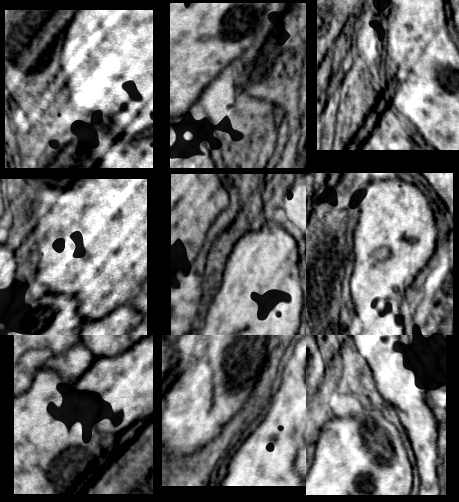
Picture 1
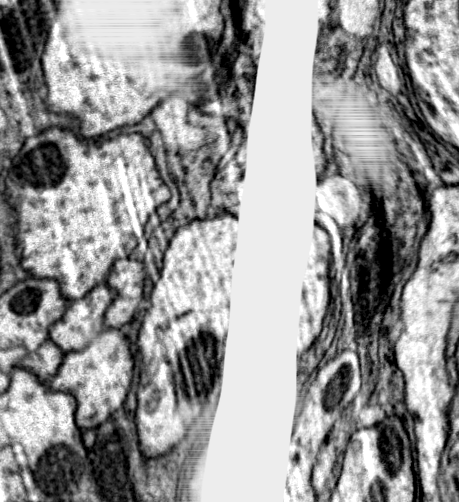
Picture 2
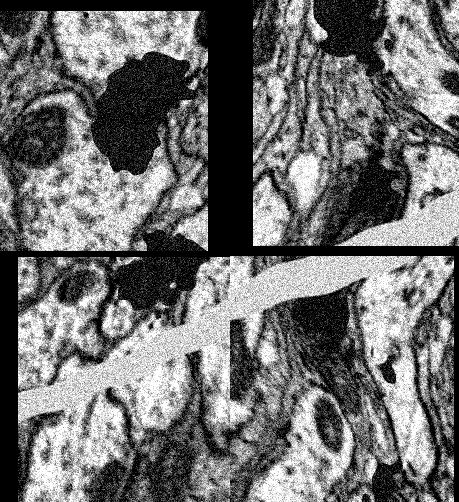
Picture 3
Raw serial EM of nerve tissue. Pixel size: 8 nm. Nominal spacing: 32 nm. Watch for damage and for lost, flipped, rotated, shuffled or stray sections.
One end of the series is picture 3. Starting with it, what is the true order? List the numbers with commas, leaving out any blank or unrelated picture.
3, 1, 2

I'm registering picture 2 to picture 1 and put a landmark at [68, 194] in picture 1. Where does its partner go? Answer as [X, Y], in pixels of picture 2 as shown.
[50, 190]

